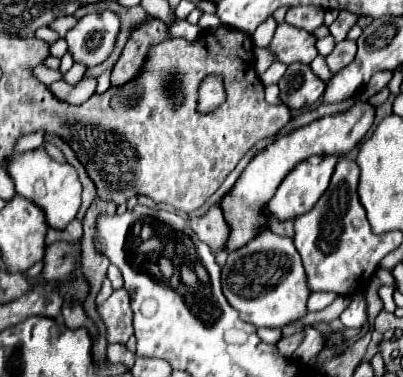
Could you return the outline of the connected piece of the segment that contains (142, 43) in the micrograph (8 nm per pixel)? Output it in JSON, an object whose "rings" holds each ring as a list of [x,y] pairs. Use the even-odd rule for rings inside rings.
{"rings":[[[150,18],[144,26],[132,32],[120,60],[112,68],[112,74],[110,74],[112,86],[124,86],[126,82],[132,82],[142,72],[142,66],[150,48],[168,38],[170,38],[168,28],[158,18]]]}

